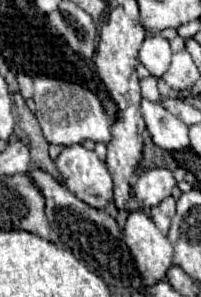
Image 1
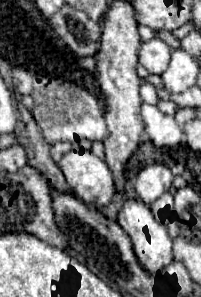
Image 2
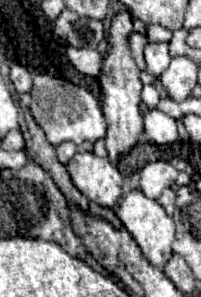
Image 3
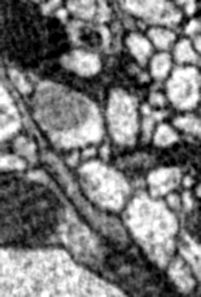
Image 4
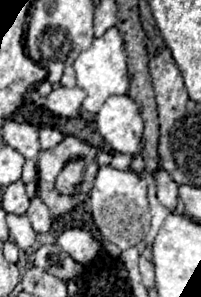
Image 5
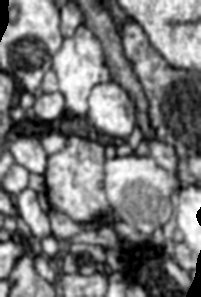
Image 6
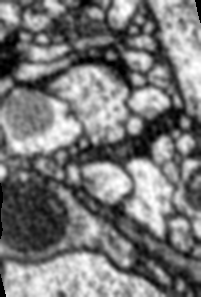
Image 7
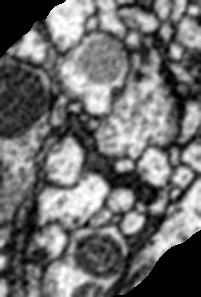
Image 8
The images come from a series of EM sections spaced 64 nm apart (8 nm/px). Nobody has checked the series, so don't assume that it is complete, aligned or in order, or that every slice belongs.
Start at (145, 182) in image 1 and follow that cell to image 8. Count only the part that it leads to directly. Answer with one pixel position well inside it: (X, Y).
(121, 200)

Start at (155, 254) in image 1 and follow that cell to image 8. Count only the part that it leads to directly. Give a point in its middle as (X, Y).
(72, 208)

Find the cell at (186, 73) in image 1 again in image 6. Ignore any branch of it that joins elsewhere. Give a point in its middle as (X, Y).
(15, 178)

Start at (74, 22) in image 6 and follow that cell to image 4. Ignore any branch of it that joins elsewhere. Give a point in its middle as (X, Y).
(180, 277)

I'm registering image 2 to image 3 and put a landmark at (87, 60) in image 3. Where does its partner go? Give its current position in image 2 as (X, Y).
(84, 59)

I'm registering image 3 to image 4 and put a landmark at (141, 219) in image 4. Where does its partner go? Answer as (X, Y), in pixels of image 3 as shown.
(135, 213)

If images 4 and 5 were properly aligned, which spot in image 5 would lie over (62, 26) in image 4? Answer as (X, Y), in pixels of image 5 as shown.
(76, 284)

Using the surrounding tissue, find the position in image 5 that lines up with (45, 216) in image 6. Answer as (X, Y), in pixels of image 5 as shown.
(28, 207)

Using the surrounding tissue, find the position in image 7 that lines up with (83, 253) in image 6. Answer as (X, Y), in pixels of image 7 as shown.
(61, 41)

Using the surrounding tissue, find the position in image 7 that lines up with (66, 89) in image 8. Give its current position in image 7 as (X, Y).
(39, 155)

